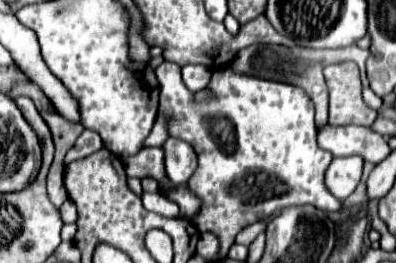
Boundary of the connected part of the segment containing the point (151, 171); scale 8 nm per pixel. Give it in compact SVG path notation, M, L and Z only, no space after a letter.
M162 147L143 148L136 157L126 159L126 173L132 177L154 177L158 183L166 177Z

